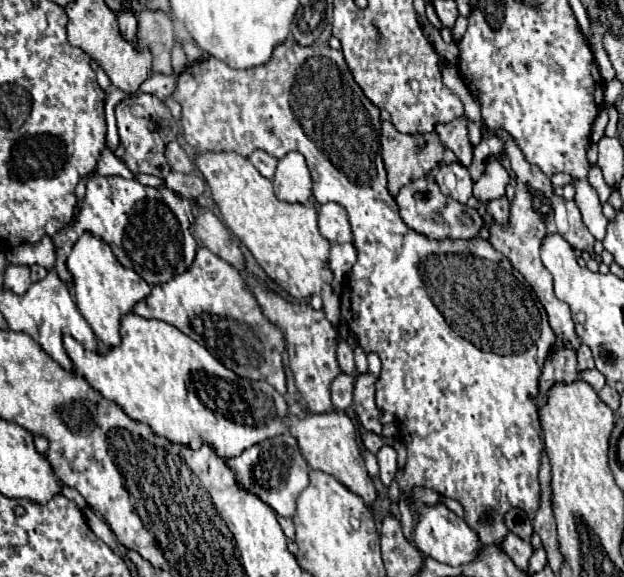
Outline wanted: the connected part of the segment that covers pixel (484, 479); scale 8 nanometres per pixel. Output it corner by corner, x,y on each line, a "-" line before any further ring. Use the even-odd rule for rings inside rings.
290,36
284,44
280,44
274,50
272,60
268,64
262,64
262,66
254,66
254,68
246,68
246,70
234,70
226,62
210,56
202,62
196,62
196,64
188,66
180,74
178,88
172,94
172,98
182,106
180,124
182,124
182,130
184,130
184,138
198,152
230,152
230,150
234,150
242,156
250,156
256,148
262,148
268,154
272,154
276,158
282,158
288,152
296,150
306,158
306,164
310,168
314,198
320,204
338,202
340,206
346,208
348,218
350,218
350,226
352,226
352,234
354,234
354,246
358,248
358,260
352,266
348,282
344,284
344,290
340,294
342,320
346,322
350,334
356,336
362,350
366,354
376,352
378,358
382,360
382,374
380,374
380,378
375,384
376,404
378,404
380,410
388,410
396,416
396,426
402,432
404,446
406,446
406,452
408,452
404,472
396,474
396,482
400,484
400,490
410,492
412,486
416,484
416,486
424,486
424,488
432,488
446,498
458,500
464,506
466,524
470,524
470,528
474,528
474,532
478,532
478,538
482,540
482,544
498,544
498,540
502,540
502,536
506,536
508,528
504,526
504,514
510,508
524,510
526,516
532,520
536,510
538,510
538,504
540,504
538,466
540,466
540,452
544,448
538,415
538,378
540,378
542,364
546,362
546,356
550,356
550,344
554,344
554,340
556,340
556,336
554,336
554,332
548,324
546,310
542,308
540,300
536,298
534,290
524,280
524,276
520,272
516,272
512,268
512,264
508,262
508,258
502,256
500,252
496,252
488,240
482,240
482,238
462,240
460,242
462,248
456,250
456,244
454,244
456,240
446,240
446,242
428,240
426,236
410,230
402,222
402,218
396,210
398,206
396,206
392,194
386,190
386,170
384,170
382,156
380,156
380,110
364,96
360,86
354,82
346,62
344,62
342,50
332,50
330,46
300,46
-
484,510
494,510
500,520
482,522
480,516
482,516

